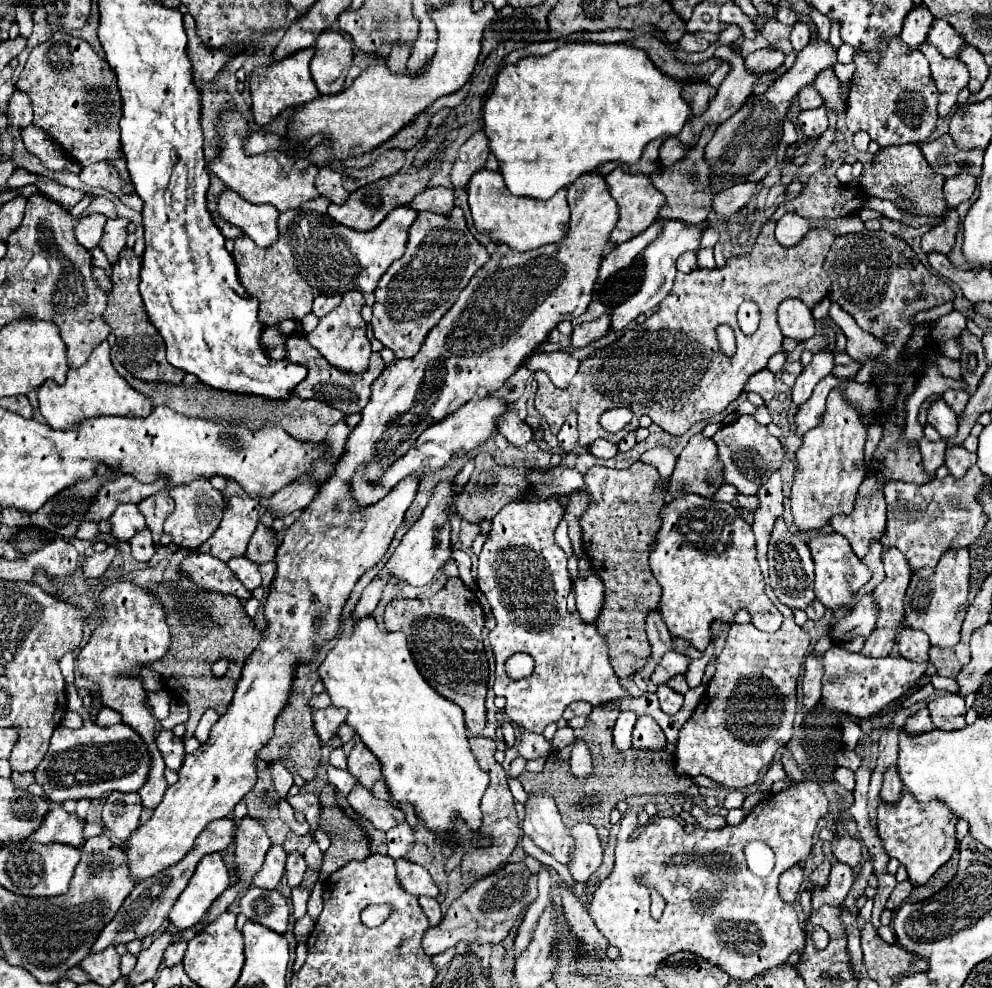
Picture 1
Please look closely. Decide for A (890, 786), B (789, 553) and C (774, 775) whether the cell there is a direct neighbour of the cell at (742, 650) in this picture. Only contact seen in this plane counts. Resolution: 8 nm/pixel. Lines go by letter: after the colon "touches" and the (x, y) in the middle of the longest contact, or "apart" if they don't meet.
A: apart
B: touches (786, 606)
C: touches (764, 771)

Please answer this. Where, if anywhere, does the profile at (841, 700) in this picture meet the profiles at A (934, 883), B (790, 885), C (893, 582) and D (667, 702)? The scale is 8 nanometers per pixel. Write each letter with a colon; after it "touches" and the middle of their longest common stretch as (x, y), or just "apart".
A: apart
B: apart
C: touches (875, 657)
D: apart

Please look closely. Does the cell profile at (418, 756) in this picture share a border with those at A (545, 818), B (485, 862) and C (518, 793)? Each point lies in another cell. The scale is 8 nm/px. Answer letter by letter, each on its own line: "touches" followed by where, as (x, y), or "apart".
A: apart
B: touches (480, 799)
C: apart

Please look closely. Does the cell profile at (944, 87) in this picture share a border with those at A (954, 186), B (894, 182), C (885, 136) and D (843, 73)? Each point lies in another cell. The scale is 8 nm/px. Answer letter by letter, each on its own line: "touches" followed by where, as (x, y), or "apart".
A: apart
B: apart
C: touches (933, 80)
D: apart

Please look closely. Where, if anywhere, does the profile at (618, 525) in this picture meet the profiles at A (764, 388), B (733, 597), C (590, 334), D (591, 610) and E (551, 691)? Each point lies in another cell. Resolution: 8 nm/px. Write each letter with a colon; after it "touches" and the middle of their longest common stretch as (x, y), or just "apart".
A: apart
B: touches (649, 556)
C: apart
D: touches (603, 594)
E: touches (608, 650)

